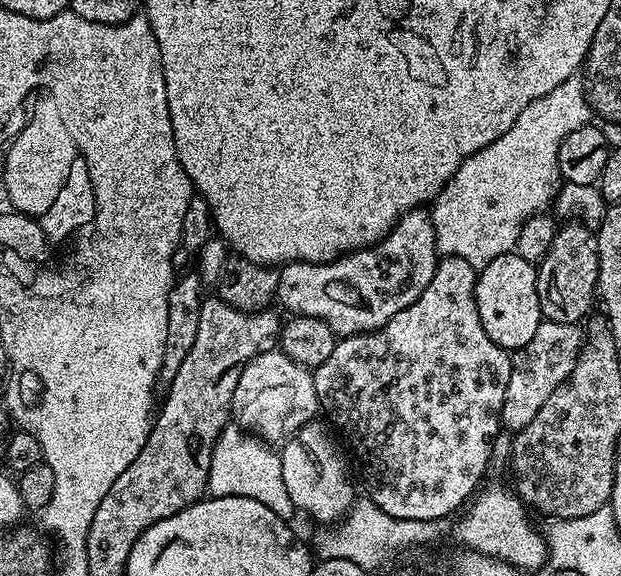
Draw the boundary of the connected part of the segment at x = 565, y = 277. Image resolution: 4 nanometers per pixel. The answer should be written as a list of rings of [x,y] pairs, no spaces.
[[[580,221],[557,230],[548,253],[536,272],[541,318],[554,323],[579,324],[595,300],[597,286],[597,241],[595,232]]]

